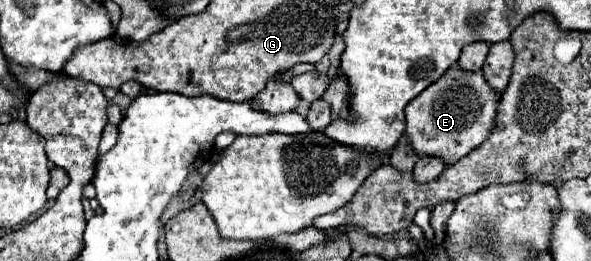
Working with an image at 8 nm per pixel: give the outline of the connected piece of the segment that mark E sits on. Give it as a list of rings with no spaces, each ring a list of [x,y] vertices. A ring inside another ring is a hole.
[[[453,65],[439,81],[429,85],[427,91],[407,105],[405,133],[419,155],[437,155],[451,165],[487,139],[495,121],[497,105],[499,97],[489,89],[481,71],[471,73]]]

